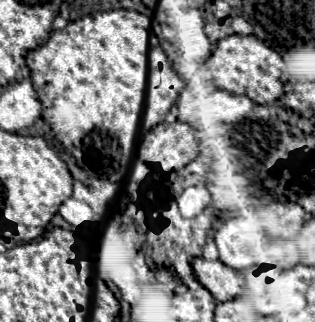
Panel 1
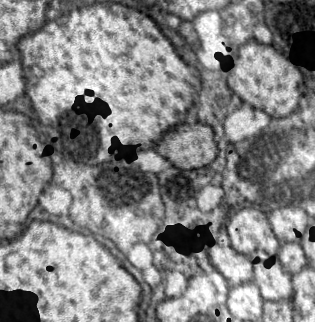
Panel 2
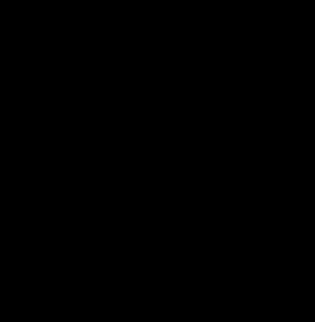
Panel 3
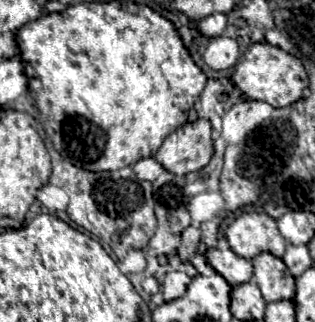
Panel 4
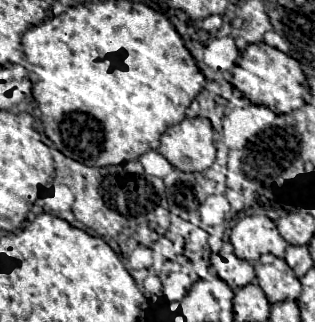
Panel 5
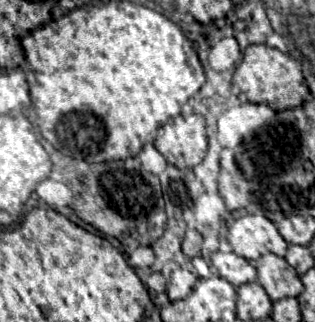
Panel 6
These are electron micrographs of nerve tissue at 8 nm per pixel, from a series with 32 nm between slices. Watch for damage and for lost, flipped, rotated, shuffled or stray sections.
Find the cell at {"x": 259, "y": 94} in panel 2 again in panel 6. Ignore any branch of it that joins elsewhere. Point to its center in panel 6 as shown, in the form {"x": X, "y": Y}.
{"x": 267, "y": 77}

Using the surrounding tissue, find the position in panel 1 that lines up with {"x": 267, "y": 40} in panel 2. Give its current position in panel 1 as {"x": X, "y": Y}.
{"x": 247, "y": 31}

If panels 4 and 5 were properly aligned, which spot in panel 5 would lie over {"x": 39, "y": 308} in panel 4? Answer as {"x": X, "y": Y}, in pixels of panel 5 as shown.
{"x": 28, "y": 321}

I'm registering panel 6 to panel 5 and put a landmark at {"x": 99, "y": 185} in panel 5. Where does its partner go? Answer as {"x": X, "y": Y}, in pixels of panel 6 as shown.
{"x": 98, "y": 183}

